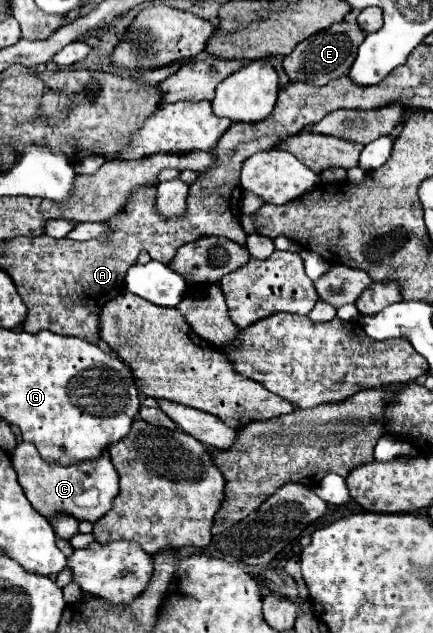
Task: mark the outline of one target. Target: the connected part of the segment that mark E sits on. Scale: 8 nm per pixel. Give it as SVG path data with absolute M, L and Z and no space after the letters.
M354 19L334 23L328 29L304 39L294 47L290 55L284 57L284 71L290 75L292 81L302 81L302 83L312 83L312 85L326 85L328 81L346 75L350 71L350 65L354 63L356 49L364 41L366 33L358 27Z

